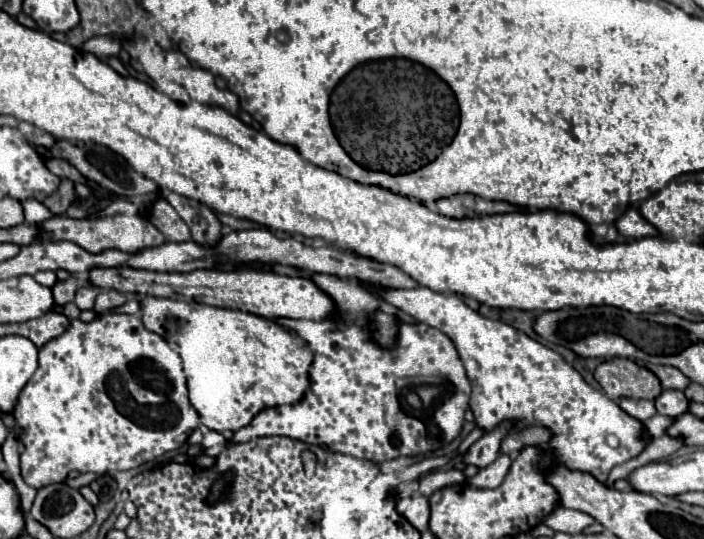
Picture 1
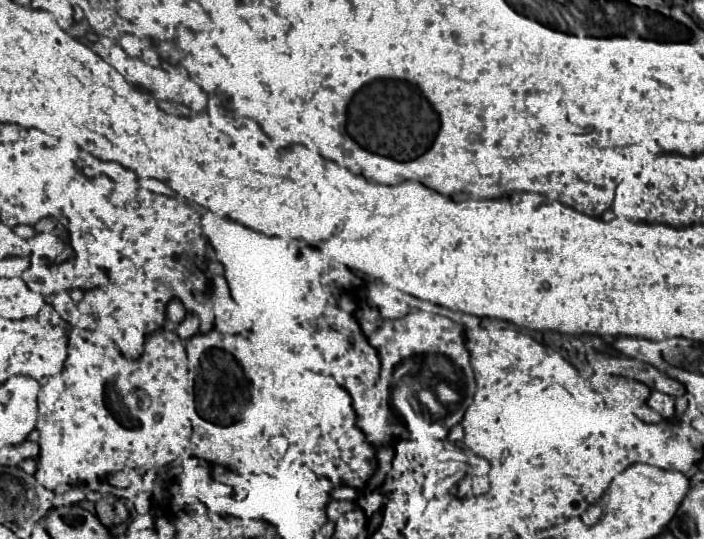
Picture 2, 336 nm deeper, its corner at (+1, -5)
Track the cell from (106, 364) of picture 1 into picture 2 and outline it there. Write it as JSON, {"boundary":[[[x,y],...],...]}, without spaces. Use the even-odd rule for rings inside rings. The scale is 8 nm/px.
{"boundary":[[[160,328],[146,338],[140,358],[134,360],[124,358],[116,344],[98,330],[70,330],[68,346],[70,352],[64,362],[64,370],[52,376],[38,392],[40,404],[36,430],[40,432],[40,452],[36,456],[38,470],[34,476],[44,488],[54,490],[58,484],[86,482],[124,468],[162,468],[174,462],[178,454],[188,448],[192,426],[186,416],[186,400],[188,376],[192,379],[192,374],[188,373],[190,366],[182,338]]]}

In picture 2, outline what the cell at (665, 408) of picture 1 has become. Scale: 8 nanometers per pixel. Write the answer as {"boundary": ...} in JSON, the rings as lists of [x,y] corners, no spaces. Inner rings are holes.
{"boundary":[[[654,390],[654,392],[650,394],[650,398],[648,398],[648,404],[650,404],[654,410],[660,412],[660,410],[666,408],[666,404],[670,404],[670,396],[666,396],[666,394]]]}

